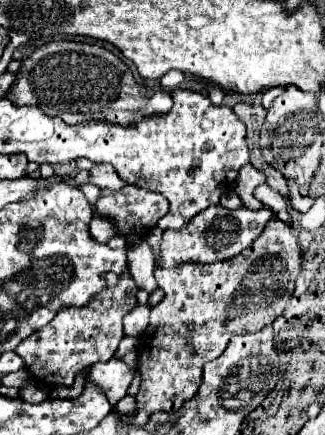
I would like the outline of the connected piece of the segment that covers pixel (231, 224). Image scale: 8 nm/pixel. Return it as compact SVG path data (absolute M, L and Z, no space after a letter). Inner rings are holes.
M221 204L205 208L203 212L199 212L199 216L195 216L195 220L189 220L181 230L163 230L157 266L159 268L175 268L185 262L213 264L213 262L229 260L229 258L237 256L239 252L243 252L247 246L251 246L251 242L263 232L265 224L271 218L273 218L273 212L269 208L227 210Z

